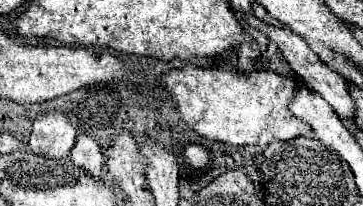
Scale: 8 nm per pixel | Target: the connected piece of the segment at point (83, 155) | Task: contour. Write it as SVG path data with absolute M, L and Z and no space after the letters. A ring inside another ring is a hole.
M82 133L77 136L70 160L76 166L82 166L84 170L88 170L88 174L92 174L92 178L99 180L104 164L104 156L100 152L98 140L92 134Z

